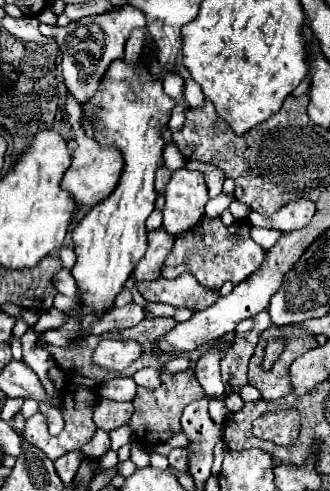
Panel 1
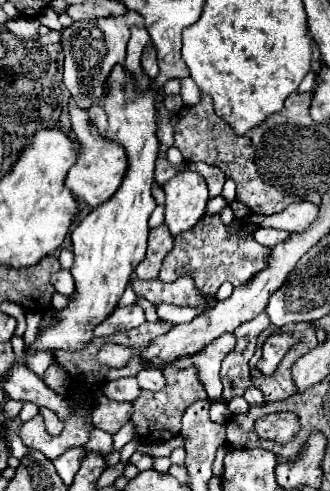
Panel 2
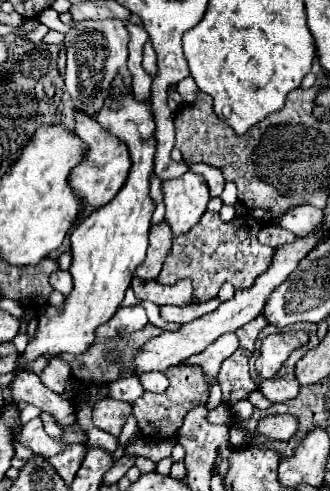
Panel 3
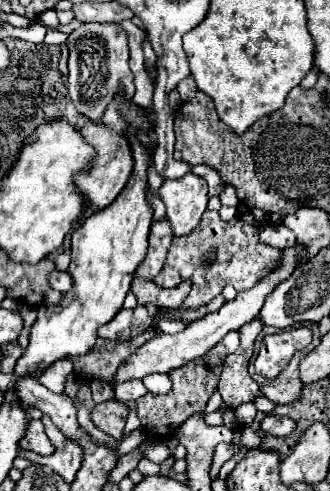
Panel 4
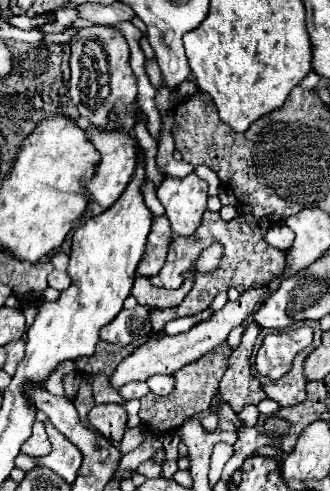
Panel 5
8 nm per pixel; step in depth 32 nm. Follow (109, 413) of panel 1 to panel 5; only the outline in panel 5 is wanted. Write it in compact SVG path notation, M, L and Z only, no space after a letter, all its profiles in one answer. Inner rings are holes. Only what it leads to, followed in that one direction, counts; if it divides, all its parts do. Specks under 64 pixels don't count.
M96 404L88 420L114 444L120 444L126 430L126 408L122 404Z

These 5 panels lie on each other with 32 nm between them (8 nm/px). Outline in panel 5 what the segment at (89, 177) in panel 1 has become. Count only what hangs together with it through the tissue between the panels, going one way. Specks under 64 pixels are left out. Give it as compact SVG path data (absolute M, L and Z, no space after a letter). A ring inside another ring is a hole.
M88 126L86 130L88 140L94 144L94 148L100 152L100 162L96 164L96 172L92 178L84 180L86 192L90 192L92 202L100 204L102 208L110 208L118 196L124 192L126 184L130 182L134 168L136 168L136 138L132 138L126 132L100 132L100 128Z

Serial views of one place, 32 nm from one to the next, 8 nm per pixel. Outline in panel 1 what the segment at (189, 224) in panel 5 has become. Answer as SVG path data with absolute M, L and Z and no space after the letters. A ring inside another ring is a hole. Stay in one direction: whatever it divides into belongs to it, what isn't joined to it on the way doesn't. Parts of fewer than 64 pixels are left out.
M178 168L176 172L172 172L170 182L166 184L162 228L172 236L178 236L180 232L194 228L204 216L206 202L208 190L204 176L200 172Z

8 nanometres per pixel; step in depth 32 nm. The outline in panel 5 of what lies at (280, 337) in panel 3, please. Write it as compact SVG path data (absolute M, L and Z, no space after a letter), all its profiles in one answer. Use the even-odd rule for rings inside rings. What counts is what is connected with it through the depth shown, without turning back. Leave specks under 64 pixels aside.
M308 326L268 334L256 356L258 374L278 380L282 374L290 370L294 356L310 344L312 344L312 328Z

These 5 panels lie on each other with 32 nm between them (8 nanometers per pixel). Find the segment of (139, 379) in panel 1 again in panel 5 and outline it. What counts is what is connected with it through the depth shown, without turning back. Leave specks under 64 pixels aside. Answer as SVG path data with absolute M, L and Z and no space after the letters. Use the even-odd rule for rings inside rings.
M150 376L146 380L146 384L148 384L150 392L154 392L154 394L168 394L168 392L172 392L174 380L172 380L172 376Z

